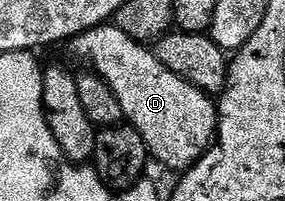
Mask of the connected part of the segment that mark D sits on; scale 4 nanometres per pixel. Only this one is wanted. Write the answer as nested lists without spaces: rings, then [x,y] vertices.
[[[111,22],[101,24],[98,28],[91,28],[76,36],[70,41],[69,48],[75,51],[77,59],[95,67],[92,68],[94,75],[100,76],[117,94],[126,123],[137,129],[141,138],[145,138],[148,153],[154,159],[156,156],[165,167],[172,168],[175,174],[182,174],[192,168],[215,143],[219,131],[216,101],[197,86],[185,82],[185,78],[173,74],[173,70],[165,67],[148,45],[138,44],[136,40],[129,38],[129,34],[125,34],[125,30],[115,27]]]

